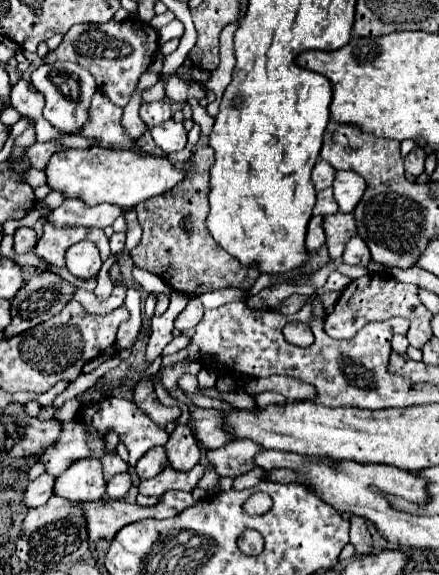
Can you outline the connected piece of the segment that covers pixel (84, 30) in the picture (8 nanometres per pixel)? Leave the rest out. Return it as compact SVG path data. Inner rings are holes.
M109 19L107 23L79 23L73 25L61 45L47 53L45 61L55 63L55 61L73 61L79 63L81 67L89 69L93 73L97 87L101 93L105 93L117 107L125 107L131 93L137 87L137 81L141 73L151 65L159 51L159 35L157 29L153 29L147 23L139 23L135 19L127 21L115 21Z

